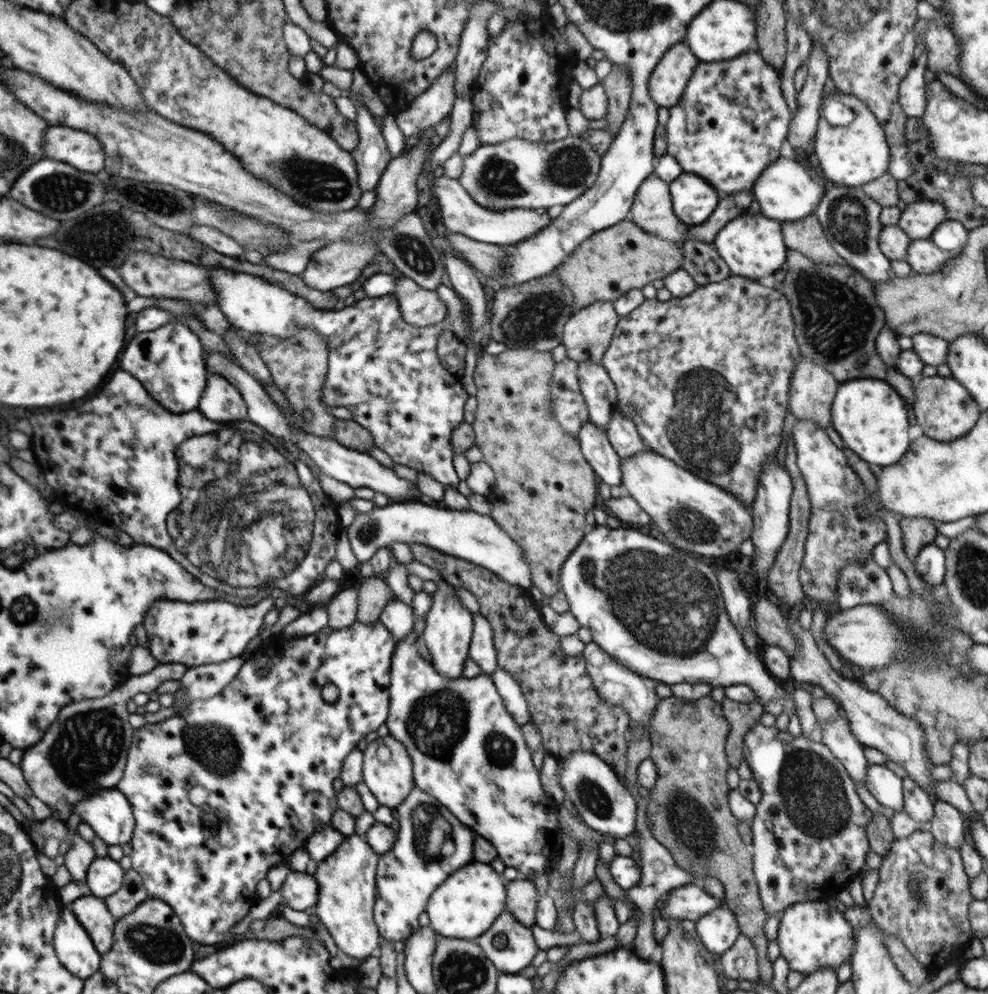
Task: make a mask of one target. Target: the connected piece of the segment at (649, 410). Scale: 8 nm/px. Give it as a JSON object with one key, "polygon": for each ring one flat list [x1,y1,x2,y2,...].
{"polygon":[[732,275,717,283,697,286,694,292,688,296,672,297,666,302,652,299,645,301,635,308,630,314,619,319,614,331,611,343,602,357,602,366,607,370,609,377,615,384,619,404,629,404,636,408,633,418,638,434,650,451,665,456,676,465,681,466,687,472,710,484,718,484,718,487,734,493,746,507,753,507,758,479,762,473,762,465,766,461,775,458,780,441,782,440,782,428,784,418,789,412,789,379,794,372,795,365,799,363,801,356,795,337,795,322,789,300,778,288,763,286,756,280,750,280,743,276]]}

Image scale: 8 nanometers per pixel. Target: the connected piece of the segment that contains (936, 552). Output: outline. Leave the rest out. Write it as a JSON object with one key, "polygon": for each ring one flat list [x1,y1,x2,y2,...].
{"polygon":[[934,543,923,547,915,558,915,572,929,586,939,586,945,580,945,552]]}

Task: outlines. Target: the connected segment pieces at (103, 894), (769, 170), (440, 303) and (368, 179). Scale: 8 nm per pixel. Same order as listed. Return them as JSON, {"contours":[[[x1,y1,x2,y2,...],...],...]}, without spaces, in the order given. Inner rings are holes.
{"contours":[[[97,857,90,863,86,880,92,895,105,899,123,886,122,876,124,870,118,861,110,857]],[[781,156,763,170,755,180,751,191,760,204,761,213,780,222,807,217,816,210,824,196,824,186,815,182,798,160,794,161]],[[403,274,395,275,395,294,403,319,414,326,430,326,448,318,444,300,436,291,426,290,414,279]],[[354,91,346,97,354,106,352,117,360,135,357,149,351,152,359,172,359,185,362,192,374,191,393,156,363,98]]]}

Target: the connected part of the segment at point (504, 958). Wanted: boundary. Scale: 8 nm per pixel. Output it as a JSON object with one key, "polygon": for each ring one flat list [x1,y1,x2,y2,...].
{"polygon":[[507,910,474,941,481,946,486,958,494,963,500,974,520,974,521,970,531,966,540,950,531,927,520,924]]}

